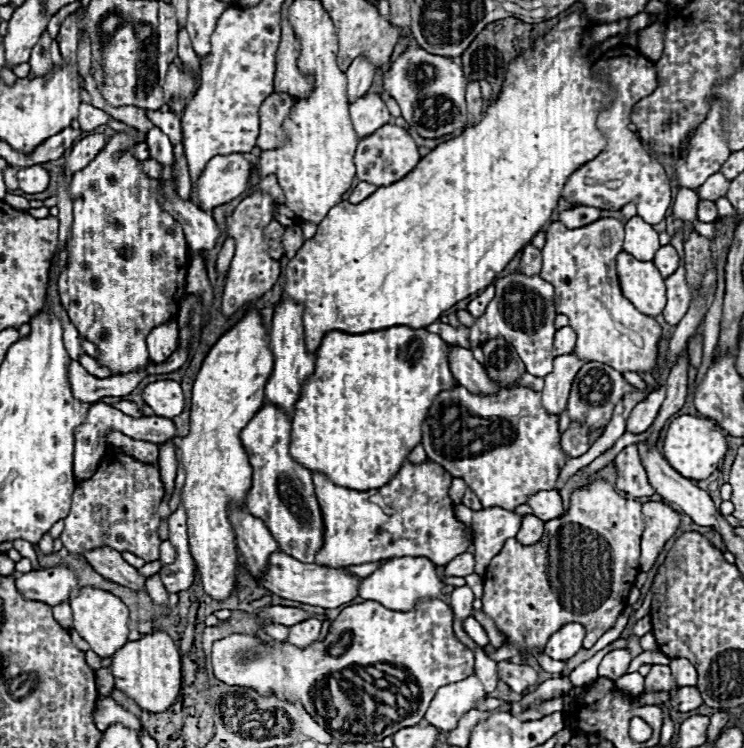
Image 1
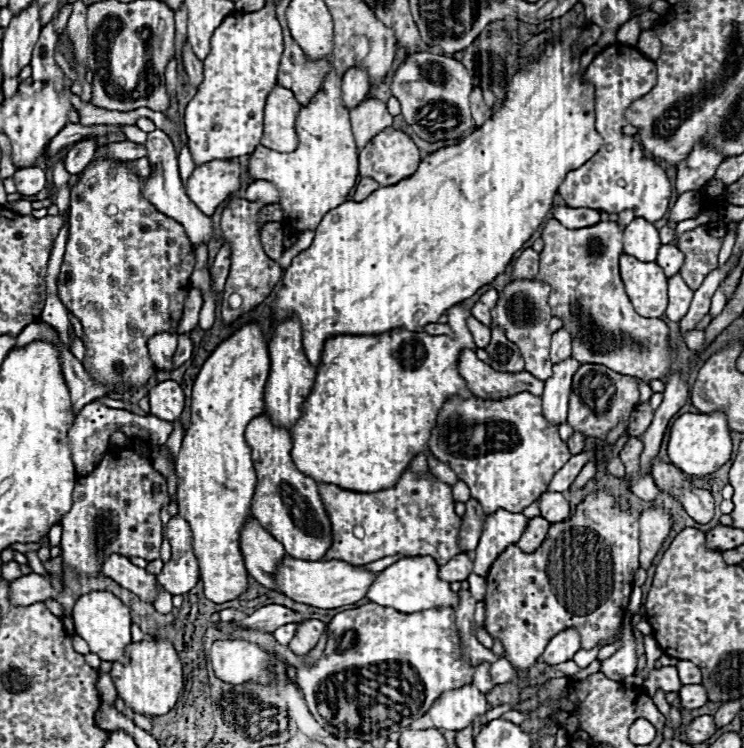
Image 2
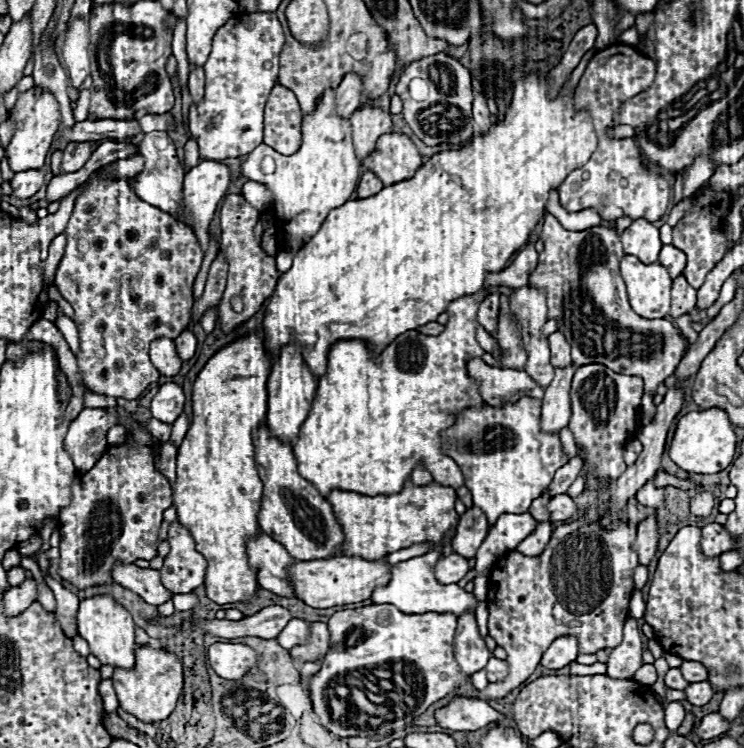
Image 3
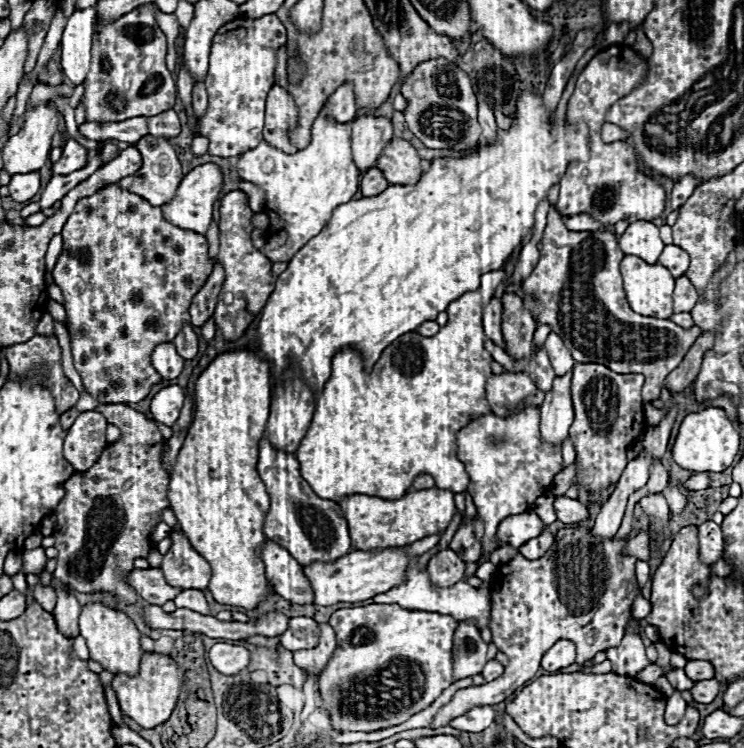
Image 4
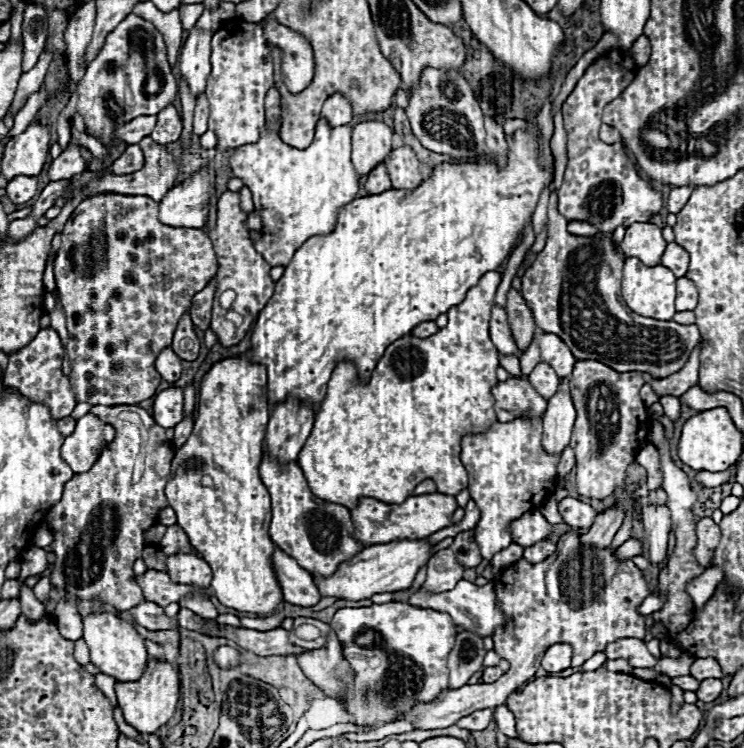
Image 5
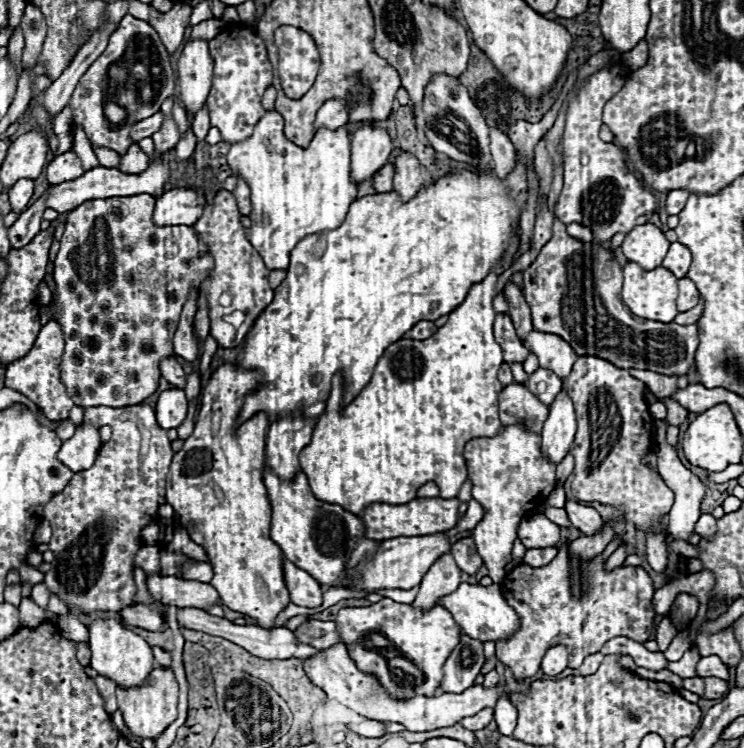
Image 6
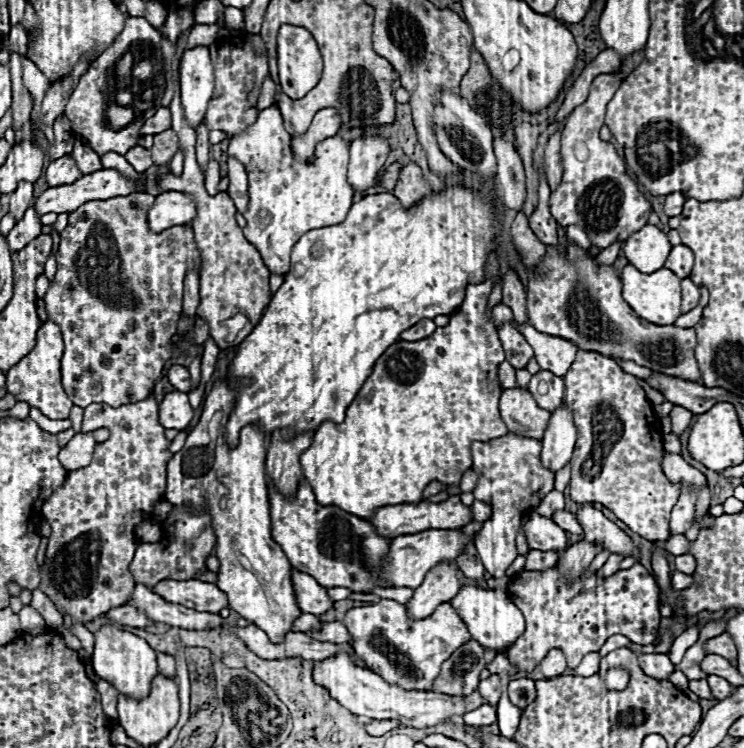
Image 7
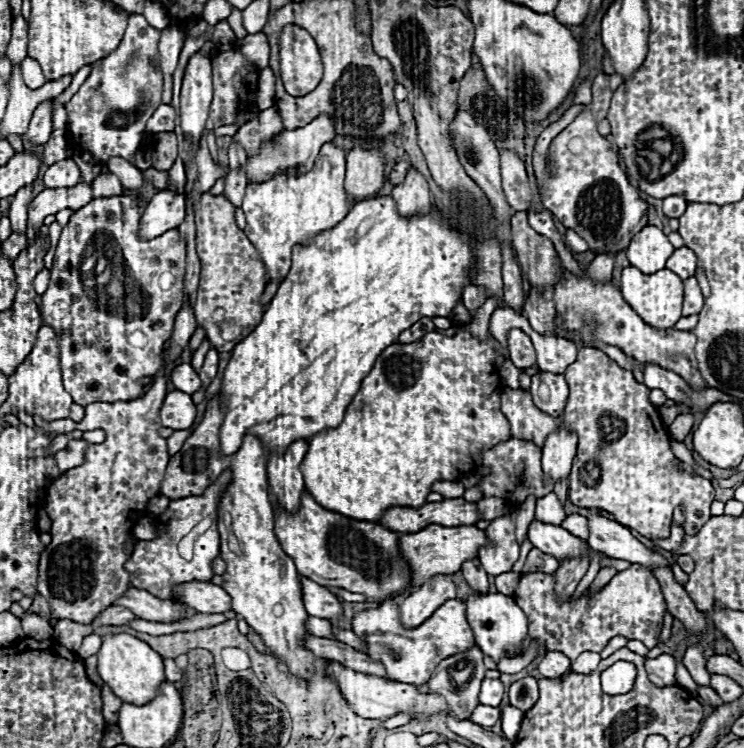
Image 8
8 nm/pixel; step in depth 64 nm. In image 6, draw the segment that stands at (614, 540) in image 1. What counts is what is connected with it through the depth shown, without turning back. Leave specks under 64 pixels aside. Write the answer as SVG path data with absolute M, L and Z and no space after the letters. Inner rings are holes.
M562 544L562 548L558 550L558 556L542 568L530 568L526 564L514 568L502 582L502 594L506 602L518 612L522 624L520 624L520 630L510 640L500 640L496 644L496 656L512 670L516 680L524 680L536 674L540 670L540 662L546 650L558 644L566 646L570 668L578 668L586 656L600 652L606 640L614 636L628 636L644 644L650 640L654 618L656 618L656 612L652 610L654 584L644 568L624 566L624 568L614 568L606 572L604 562L600 562L598 556L594 560L588 560L586 564L574 564L574 560L570 560L568 556L568 544ZM338 642L332 648L320 652L318 656L304 660L304 670L306 670L308 678L326 692L328 698L348 706L350 710L358 712L360 716L380 720L380 722L398 722L398 724L404 724L408 730L414 730L414 732L426 732L426 730L452 726L452 724L460 722L464 716L472 716L474 712L478 712L482 708L494 708L496 700L502 694L508 692L508 688L502 686L502 684L498 684L496 688L490 688L490 690L476 684L474 688L468 688L466 692L460 692L460 694L412 696L412 698L406 698L406 700L398 700L398 698L392 698L382 688L382 684L378 682L376 676L366 674L366 672L356 668L352 658L348 656L344 642Z

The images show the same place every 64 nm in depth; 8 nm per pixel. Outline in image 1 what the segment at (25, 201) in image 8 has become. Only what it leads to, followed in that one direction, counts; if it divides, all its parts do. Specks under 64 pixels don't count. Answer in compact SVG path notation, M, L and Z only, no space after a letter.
M42 166L22 168L22 170L18 170L16 178L18 178L18 188L26 194L44 192L48 188L48 182L50 182L50 176Z

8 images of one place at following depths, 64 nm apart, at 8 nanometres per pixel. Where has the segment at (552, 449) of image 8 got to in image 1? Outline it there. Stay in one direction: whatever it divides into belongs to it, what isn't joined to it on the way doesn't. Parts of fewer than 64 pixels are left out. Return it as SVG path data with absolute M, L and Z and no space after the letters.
M574 354L558 356L554 360L554 370L550 376L546 376L546 384L542 390L542 404L548 414L560 416L566 410L572 380L582 364L584 360L578 360Z

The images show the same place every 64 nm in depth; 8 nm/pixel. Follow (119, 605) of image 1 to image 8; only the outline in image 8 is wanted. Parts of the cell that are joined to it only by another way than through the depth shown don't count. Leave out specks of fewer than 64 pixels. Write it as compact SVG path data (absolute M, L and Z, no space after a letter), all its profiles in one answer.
M116 634L104 636L102 648L98 652L98 672L102 680L110 686L110 690L128 704L144 706L156 698L158 688L166 682L164 676L164 662L158 652L154 652L146 642L130 636L130 634Z

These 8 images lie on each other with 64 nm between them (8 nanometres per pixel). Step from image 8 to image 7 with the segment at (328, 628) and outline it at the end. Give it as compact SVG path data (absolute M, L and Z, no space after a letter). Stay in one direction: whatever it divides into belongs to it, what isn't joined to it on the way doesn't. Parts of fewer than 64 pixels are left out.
M302 614L296 622L294 622L294 628L292 630L298 630L298 632L320 632L322 630L322 620L318 620L314 614Z

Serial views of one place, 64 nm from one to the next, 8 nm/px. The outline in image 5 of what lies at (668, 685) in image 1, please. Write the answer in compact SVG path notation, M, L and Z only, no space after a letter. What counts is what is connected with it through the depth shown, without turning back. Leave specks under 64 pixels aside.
M678 676L678 678L672 678L672 682L676 686L680 686L682 690L690 690L690 692L696 692L700 688L700 680L696 680L692 676Z

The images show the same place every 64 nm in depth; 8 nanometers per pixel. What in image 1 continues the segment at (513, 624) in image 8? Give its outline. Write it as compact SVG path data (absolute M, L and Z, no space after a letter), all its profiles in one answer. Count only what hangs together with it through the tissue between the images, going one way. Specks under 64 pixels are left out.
M404 556L404 558L390 558L374 574L366 576L362 580L362 584L360 584L360 596L364 600L380 602L386 608L406 612L406 610L414 608L418 602L422 602L422 600L444 598L444 592L442 592L444 586L446 584L436 576L436 564L432 560L426 560L424 556L420 556L420 558Z

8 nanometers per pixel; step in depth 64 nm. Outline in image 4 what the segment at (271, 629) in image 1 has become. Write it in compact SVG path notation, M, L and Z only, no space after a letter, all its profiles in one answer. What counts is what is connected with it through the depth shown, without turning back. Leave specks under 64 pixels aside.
M306 616L292 618L288 630L282 634L282 646L292 652L314 648L314 646L318 646L318 638L320 638L318 634L320 634L320 628L318 628L316 620L306 618Z

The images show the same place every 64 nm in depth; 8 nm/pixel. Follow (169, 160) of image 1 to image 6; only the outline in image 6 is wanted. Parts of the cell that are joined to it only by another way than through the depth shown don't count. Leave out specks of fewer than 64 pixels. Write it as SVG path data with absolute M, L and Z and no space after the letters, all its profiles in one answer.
M144 138L138 142L138 146L144 148L144 152L150 156L150 166L146 172L136 175L127 175L116 168L104 168L98 166L94 170L84 172L80 178L52 186L46 194L46 208L64 208L64 212L74 210L78 204L86 202L86 200L96 200L96 198L110 198L110 196L134 196L134 194L152 194L152 196L160 196L170 180L170 164L166 160L166 156L158 156L152 144L152 138Z

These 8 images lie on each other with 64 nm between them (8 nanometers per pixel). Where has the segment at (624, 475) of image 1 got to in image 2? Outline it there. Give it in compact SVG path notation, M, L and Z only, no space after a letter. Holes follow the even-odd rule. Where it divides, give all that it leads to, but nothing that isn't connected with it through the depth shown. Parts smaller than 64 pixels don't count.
M630 436L630 438L628 438L628 442L626 442L626 446L624 446L624 448L622 448L622 452L620 452L620 460L622 460L622 462L624 462L624 466L626 466L626 474L628 474L628 476L638 474L640 452L642 452L642 442L640 442L638 438ZM642 476L642 478L638 478L638 480L632 484L632 494L636 494L640 500L646 500L646 502L656 500L656 496L658 496L660 492L662 492L662 490L654 484L652 476Z

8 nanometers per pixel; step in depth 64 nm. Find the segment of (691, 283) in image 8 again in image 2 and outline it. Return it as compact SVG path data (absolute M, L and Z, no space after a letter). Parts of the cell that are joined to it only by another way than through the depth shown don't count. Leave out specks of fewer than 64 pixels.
M676 274L668 280L668 296L670 296L670 302L668 302L668 308L666 308L666 318L672 320L672 322L680 322L680 318L690 308L694 290L690 290L686 286L686 282L682 280L682 276Z

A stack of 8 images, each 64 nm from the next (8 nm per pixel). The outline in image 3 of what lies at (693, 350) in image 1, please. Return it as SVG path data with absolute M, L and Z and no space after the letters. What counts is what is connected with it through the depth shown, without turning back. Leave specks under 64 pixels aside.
M682 314L682 316L678 316L678 318L672 318L672 322L682 330L682 334L684 334L690 342L694 342L694 340L698 338L698 332L692 330L692 320L690 320L688 314Z

